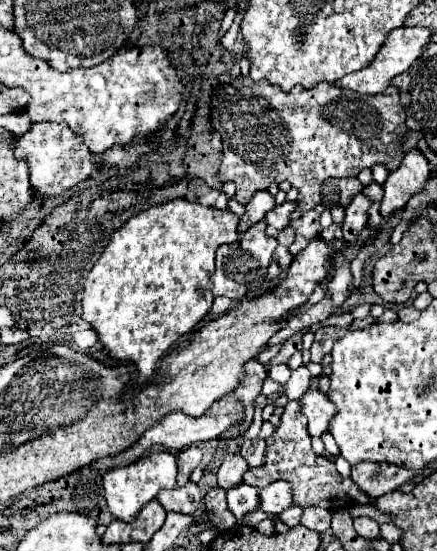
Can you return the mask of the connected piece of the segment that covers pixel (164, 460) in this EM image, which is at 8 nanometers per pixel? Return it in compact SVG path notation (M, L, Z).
M168 450L164 452L150 452L148 456L140 458L138 462L124 466L124 468L116 468L110 472L104 472L104 498L108 504L108 510L114 518L122 520L122 522L134 522L138 512L144 508L144 504L148 504L150 500L156 498L156 494L164 488L176 488L176 456L170 454Z

